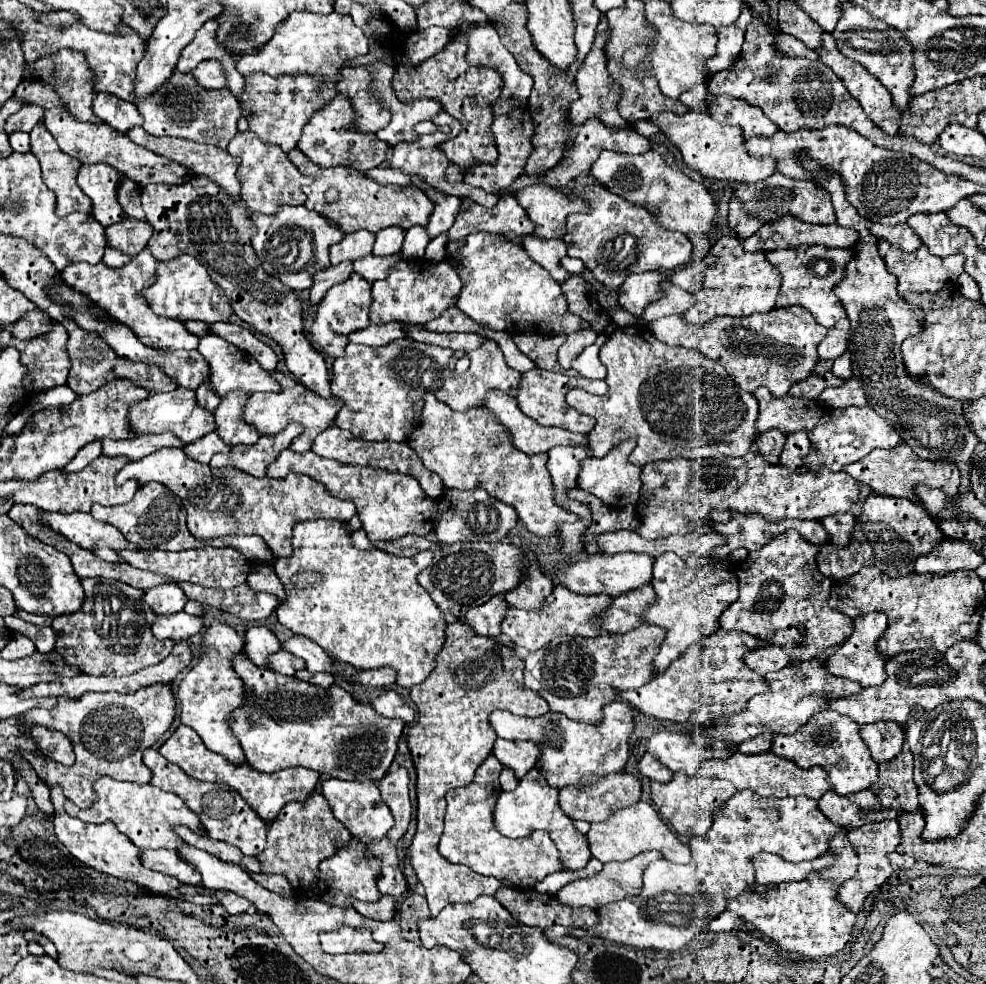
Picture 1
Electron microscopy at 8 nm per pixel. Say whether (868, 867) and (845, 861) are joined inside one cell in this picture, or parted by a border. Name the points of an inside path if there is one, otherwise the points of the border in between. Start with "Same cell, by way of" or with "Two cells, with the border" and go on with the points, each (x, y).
Two cells, with the border (849, 829), (849, 832), (847, 834), (848, 840), (851, 842), (852, 847), (854, 848), (856, 855), (859, 857), (860, 860), (858, 868), (855, 872)

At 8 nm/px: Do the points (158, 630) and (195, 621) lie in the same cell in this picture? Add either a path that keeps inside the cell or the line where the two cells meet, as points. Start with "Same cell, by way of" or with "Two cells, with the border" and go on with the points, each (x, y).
Same cell, by way of (159, 630), (169, 624)

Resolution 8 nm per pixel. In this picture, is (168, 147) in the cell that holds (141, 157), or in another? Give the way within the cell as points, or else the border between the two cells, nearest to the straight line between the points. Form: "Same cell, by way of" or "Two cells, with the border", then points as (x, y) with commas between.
Two cells, with the border (126, 134), (135, 144), (140, 144), (151, 150), (151, 152), (188, 168), (194, 174), (194, 177)

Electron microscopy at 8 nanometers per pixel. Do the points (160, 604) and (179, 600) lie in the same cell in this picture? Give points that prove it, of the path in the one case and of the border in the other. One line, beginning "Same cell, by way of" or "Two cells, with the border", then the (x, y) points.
Same cell, by way of (169, 603)

